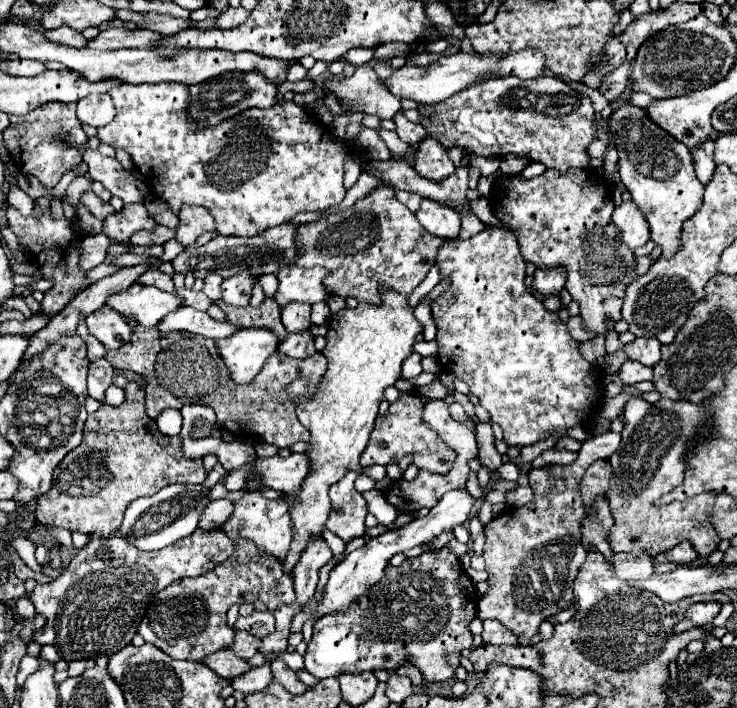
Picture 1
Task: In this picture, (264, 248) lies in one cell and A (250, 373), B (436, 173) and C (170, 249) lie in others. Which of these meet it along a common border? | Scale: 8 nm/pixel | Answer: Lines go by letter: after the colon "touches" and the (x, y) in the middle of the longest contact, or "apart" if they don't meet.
A: apart
B: apart
C: touches (177, 255)

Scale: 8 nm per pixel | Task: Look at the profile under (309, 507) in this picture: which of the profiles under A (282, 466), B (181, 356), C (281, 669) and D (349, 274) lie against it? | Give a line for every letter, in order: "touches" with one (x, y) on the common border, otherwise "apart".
A: touches (307, 474)
B: touches (301, 422)
C: apart
D: touches (373, 302)

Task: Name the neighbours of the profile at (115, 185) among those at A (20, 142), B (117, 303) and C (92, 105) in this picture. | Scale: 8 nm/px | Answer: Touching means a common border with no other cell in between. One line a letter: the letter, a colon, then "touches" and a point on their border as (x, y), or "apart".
A: touches (80, 153)
B: apart
C: apart

